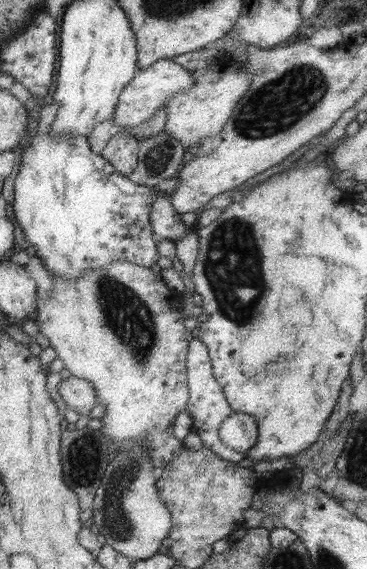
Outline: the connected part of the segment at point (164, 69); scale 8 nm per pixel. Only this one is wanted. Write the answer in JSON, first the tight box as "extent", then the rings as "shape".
{"extent":[113,59,195,129],"shape":[[[171,59],[155,61],[149,68],[138,69],[135,78],[125,86],[119,100],[117,100],[117,108],[115,108],[115,114],[113,114],[114,125],[120,125],[126,129],[143,124],[157,110],[166,108],[169,98],[187,88],[191,88],[193,84],[195,84],[193,72],[181,67],[181,65],[177,65]]]}

